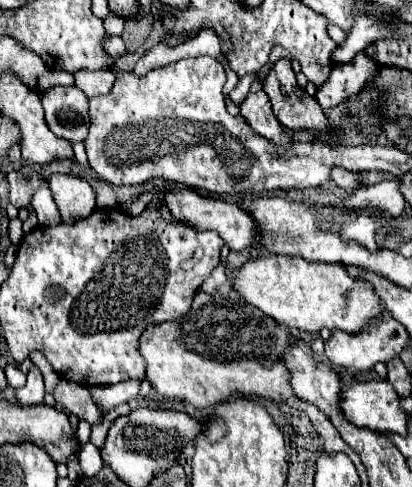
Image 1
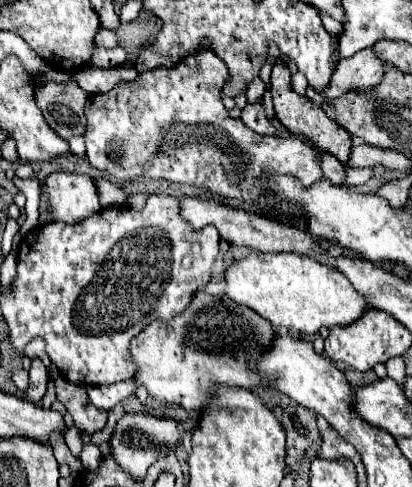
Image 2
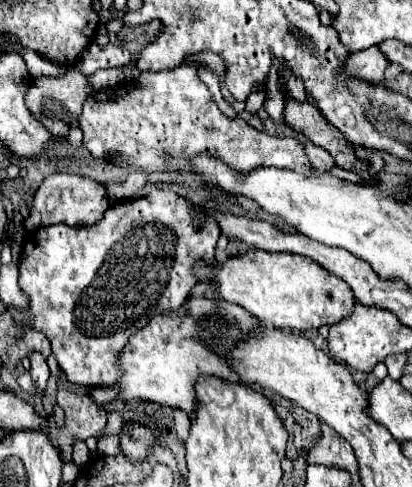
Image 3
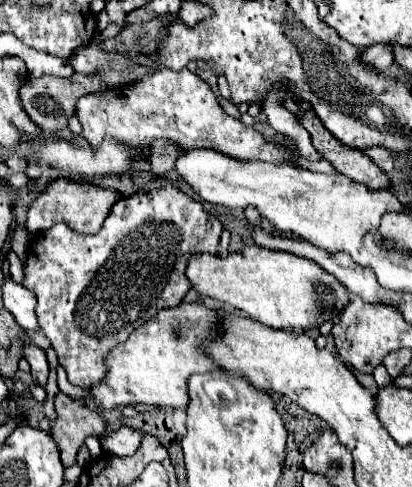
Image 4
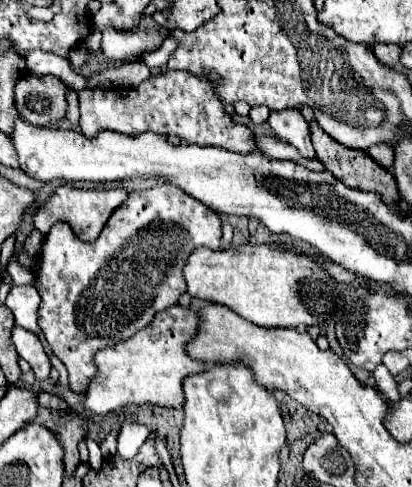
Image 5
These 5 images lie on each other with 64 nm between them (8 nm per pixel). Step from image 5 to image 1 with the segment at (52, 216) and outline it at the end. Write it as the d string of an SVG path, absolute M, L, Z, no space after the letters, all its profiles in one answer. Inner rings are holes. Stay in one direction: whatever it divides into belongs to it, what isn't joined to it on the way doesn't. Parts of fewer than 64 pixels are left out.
M52 174L50 190L64 222L76 222L96 210L96 192L92 186L72 174Z

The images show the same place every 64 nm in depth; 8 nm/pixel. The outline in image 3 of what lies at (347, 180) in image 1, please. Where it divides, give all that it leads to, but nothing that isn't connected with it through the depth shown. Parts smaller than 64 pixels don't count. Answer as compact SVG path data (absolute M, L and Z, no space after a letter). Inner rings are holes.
M306 142L304 146L306 146L306 154L308 154L308 158L310 158L312 166L314 166L318 172L330 172L330 170L336 166L334 158L332 158L332 156L328 156L328 152L326 152L326 150L322 150L322 148L314 146L312 142Z

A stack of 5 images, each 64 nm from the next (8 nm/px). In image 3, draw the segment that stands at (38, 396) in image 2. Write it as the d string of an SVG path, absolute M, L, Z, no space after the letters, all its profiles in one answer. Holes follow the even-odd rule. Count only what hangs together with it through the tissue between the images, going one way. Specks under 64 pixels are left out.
M38 352L30 354L28 358L30 358L30 362L32 362L30 374L32 374L32 380L34 380L34 386L36 386L36 390L42 394L44 388L46 388L46 380L48 380L48 364L46 364L46 360L44 360Z

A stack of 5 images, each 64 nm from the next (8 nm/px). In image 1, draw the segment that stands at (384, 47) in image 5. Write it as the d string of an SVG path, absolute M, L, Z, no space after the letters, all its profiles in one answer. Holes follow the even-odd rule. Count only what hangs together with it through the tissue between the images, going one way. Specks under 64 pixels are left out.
M364 52L356 54L350 64L338 64L336 68L332 68L328 80L322 86L318 86L316 90L318 104L326 110L338 106L350 96L360 94L376 72L378 64L372 58L364 56Z

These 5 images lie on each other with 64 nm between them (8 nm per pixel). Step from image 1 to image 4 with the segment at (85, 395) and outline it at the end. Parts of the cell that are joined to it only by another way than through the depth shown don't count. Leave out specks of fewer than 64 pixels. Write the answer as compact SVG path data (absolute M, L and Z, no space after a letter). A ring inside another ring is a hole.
M58 392L56 396L56 414L58 418L52 426L52 438L60 450L62 464L72 466L84 440L88 436L102 436L106 424L96 410L66 396L64 392Z

